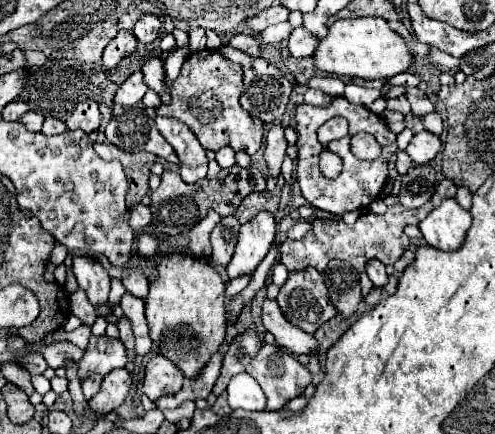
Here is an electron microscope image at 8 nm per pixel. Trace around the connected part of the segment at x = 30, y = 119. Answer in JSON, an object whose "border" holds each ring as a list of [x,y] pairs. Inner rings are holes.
{"border":[[[30,111],[30,113],[26,113],[20,121],[24,123],[24,127],[26,127],[28,131],[40,131],[40,129],[42,129],[42,123],[44,123],[44,117],[42,117],[40,113]]]}

